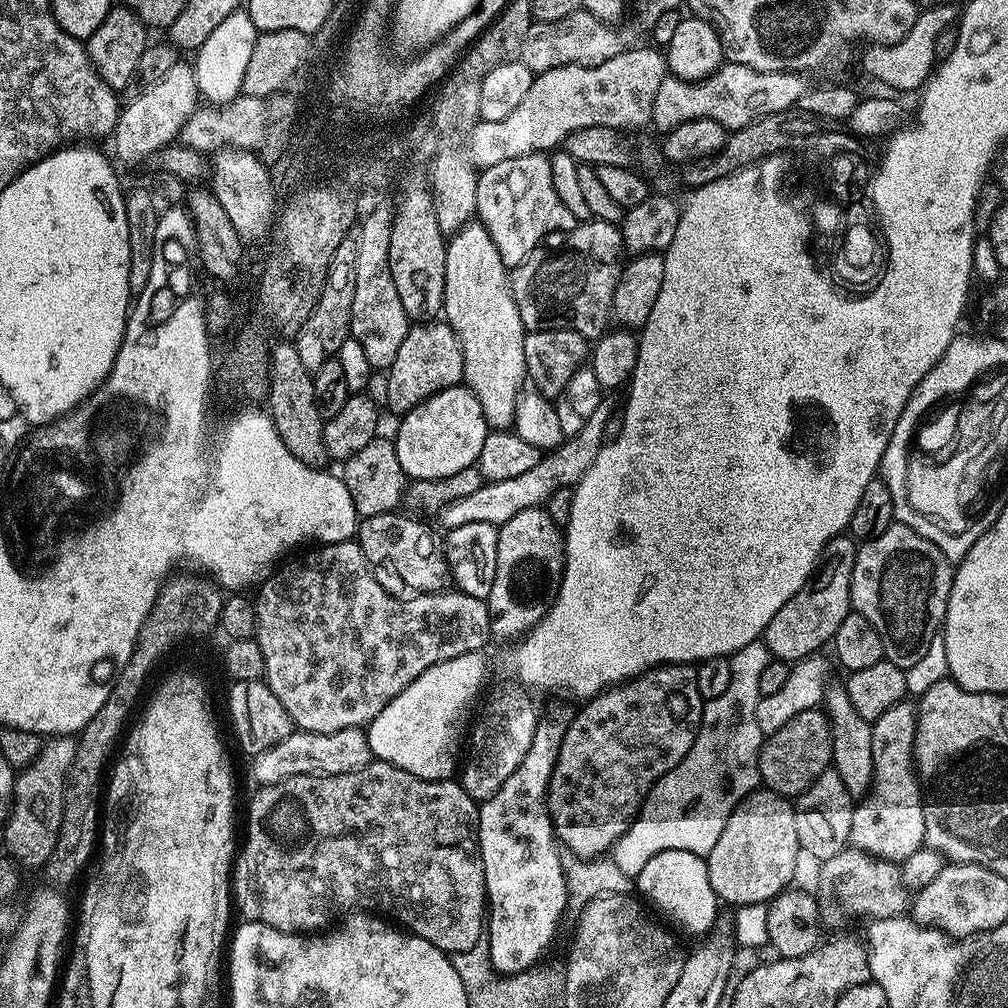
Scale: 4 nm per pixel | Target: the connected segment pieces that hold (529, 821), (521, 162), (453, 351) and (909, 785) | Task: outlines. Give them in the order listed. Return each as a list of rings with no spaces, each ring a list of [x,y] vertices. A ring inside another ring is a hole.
[[[556,704],[553,708],[543,709],[542,715],[534,726],[534,739],[530,741],[530,750],[526,750],[526,758],[522,764],[494,795],[483,801],[478,808],[478,839],[480,857],[484,867],[484,895],[486,897],[486,951],[489,961],[497,972],[513,976],[515,972],[524,972],[533,967],[540,956],[552,944],[556,936],[556,927],[560,919],[566,916],[568,905],[568,884],[560,865],[558,841],[552,830],[552,820],[548,817],[548,802],[545,793],[548,791],[548,772],[558,758],[558,750],[562,750],[562,738],[566,738],[566,730],[570,726],[574,712],[564,704]],[[537,764],[544,768],[542,772],[528,773]]]
[[[538,152],[498,162],[498,166],[485,168],[477,175],[476,216],[488,231],[508,270],[533,255],[547,232],[567,234],[573,232],[578,223],[576,216],[562,206],[562,198],[558,198],[554,190],[549,157]]]
[[[420,322],[409,327],[402,346],[398,346],[398,355],[386,369],[388,385],[384,396],[388,399],[388,408],[395,414],[414,410],[426,398],[438,394],[447,388],[457,387],[464,379],[462,346],[454,330],[446,322]]]
[[[901,702],[882,718],[871,721],[873,778],[866,795],[852,809],[848,839],[851,847],[870,857],[899,866],[910,854],[925,847],[924,799],[914,773],[912,747],[916,745],[916,708]]]

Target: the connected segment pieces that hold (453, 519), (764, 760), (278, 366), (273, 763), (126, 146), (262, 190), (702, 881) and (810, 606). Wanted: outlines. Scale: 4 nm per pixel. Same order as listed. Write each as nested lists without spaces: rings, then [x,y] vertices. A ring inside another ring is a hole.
[[[608,398],[601,399],[598,410],[590,414],[586,426],[578,430],[578,434],[567,437],[564,443],[551,449],[547,454],[541,455],[538,466],[525,470],[523,474],[514,478],[505,478],[503,482],[484,482],[474,494],[466,498],[458,498],[458,502],[450,502],[441,510],[438,523],[444,530],[466,526],[466,522],[486,522],[487,524],[502,525],[510,522],[514,514],[522,514],[522,510],[530,510],[547,505],[548,499],[558,490],[563,488],[575,489],[576,484],[590,470],[594,458],[598,458],[600,449],[606,443],[604,431],[612,420],[612,411],[618,408],[618,404]]]
[[[820,708],[794,714],[782,730],[767,737],[760,746],[760,779],[769,792],[799,798],[832,763],[831,726]]]
[[[293,343],[276,345],[271,349],[269,365],[269,389],[266,405],[272,424],[286,448],[300,462],[310,468],[321,469],[329,463],[323,428],[325,420],[317,408],[315,379],[310,369],[302,363]]]
[[[363,727],[345,728],[334,734],[294,730],[282,742],[251,761],[252,776],[257,785],[277,784],[291,776],[333,776],[358,770],[372,763],[369,733]]]
[[[177,62],[160,80],[147,85],[141,96],[123,105],[111,143],[116,143],[116,152],[124,160],[140,162],[151,151],[173,143],[179,135],[180,127],[198,107],[196,69],[191,63]]]
[[[220,150],[215,156],[216,161],[212,164],[212,183],[210,183],[213,195],[224,204],[226,214],[229,215],[230,222],[233,223],[240,239],[244,242],[259,241],[269,233],[273,225],[274,209],[278,204],[277,193],[268,192],[267,186],[264,185],[268,180],[267,170],[269,171],[265,161],[251,151]],[[248,183],[260,185],[257,188],[236,188],[239,184]]]
[[[684,850],[656,854],[636,877],[636,888],[684,931],[702,936],[713,929],[720,901],[710,886],[707,861],[703,857]]]
[[[841,534],[835,536],[820,552],[820,558],[816,562],[816,568],[810,574],[810,578],[770,618],[770,626],[766,626],[763,641],[768,646],[768,651],[773,657],[787,662],[804,660],[808,656],[817,655],[823,644],[831,645],[836,638],[838,626],[842,626],[842,618],[853,611],[850,598],[850,578],[854,574],[854,562],[856,561],[857,541],[851,535]]]

